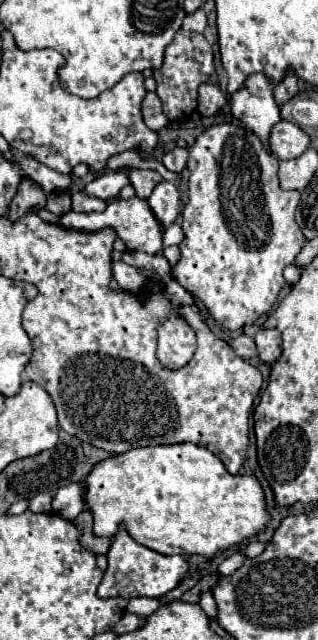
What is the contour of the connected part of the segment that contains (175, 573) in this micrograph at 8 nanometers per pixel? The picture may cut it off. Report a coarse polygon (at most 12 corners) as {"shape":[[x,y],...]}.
{"shape":[[119,527],[101,599],[159,599],[189,573]]}

